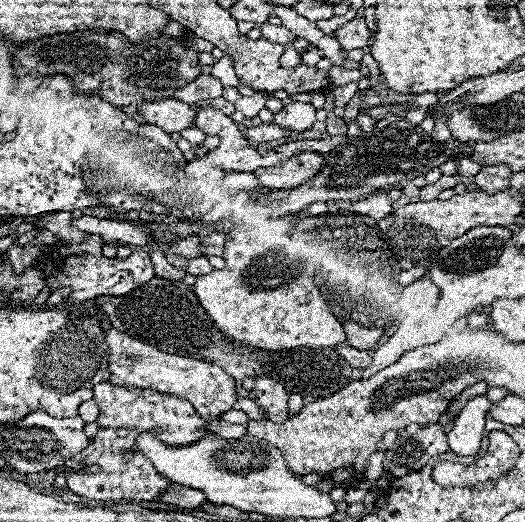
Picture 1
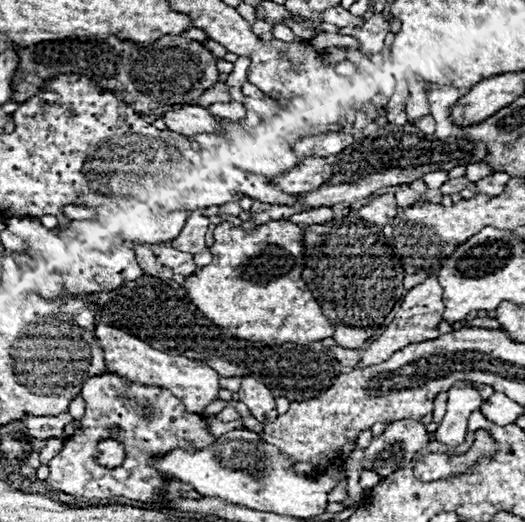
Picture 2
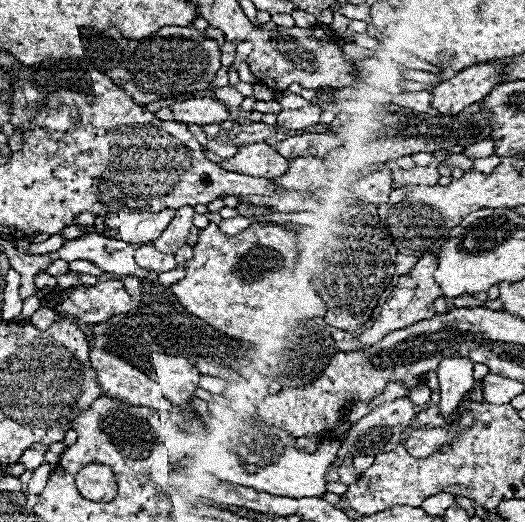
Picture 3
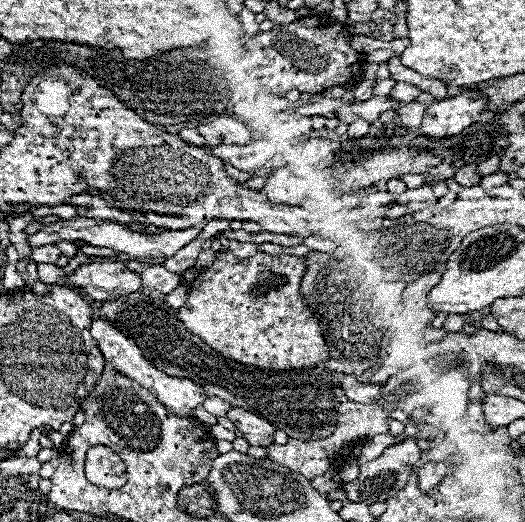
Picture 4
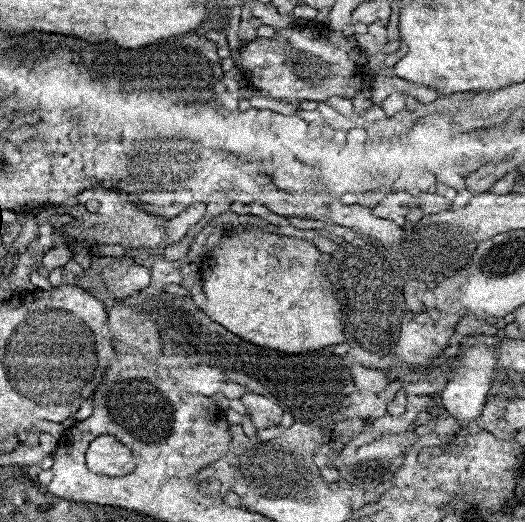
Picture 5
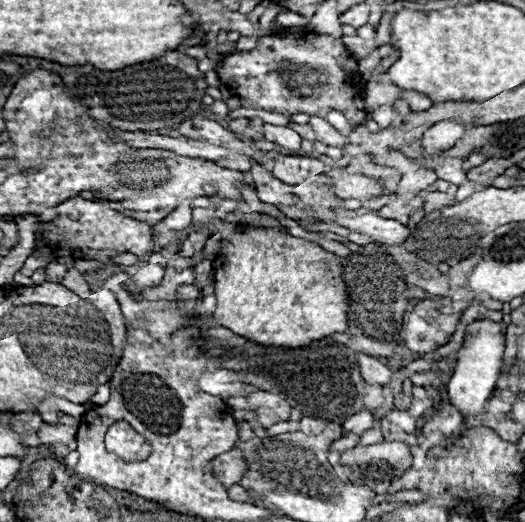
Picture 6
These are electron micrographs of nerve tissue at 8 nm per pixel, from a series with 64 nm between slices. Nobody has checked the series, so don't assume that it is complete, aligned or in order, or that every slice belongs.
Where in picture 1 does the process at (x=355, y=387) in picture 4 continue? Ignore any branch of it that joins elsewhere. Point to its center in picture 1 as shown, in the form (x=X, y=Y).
(x=359, y=359)

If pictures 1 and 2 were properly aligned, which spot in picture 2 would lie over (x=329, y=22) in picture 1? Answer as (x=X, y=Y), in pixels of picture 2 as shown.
(x=343, y=26)

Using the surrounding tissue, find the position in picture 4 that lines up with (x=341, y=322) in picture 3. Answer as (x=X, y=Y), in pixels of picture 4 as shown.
(x=342, y=365)

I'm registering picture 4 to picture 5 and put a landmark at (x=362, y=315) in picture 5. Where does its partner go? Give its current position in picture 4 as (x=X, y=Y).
(x=351, y=330)

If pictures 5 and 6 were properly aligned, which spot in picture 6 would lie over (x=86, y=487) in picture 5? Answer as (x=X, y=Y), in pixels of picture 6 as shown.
(x=106, y=472)

